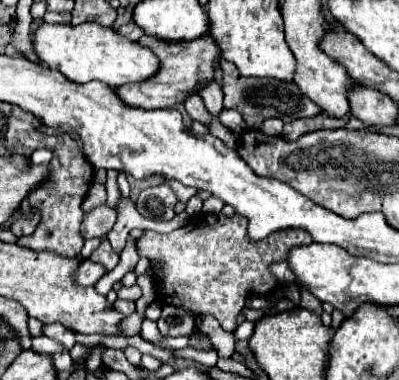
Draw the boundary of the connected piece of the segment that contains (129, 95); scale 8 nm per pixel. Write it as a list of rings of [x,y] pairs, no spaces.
[[[141,36],[141,46],[151,48],[151,52],[159,58],[159,74],[153,74],[151,78],[143,82],[135,82],[131,86],[119,86],[115,88],[115,94],[121,98],[123,104],[131,108],[173,108],[177,102],[183,102],[189,94],[197,92],[197,88],[213,78],[213,62],[221,58],[219,48],[213,38],[197,38],[189,42],[165,42],[153,36]]]

